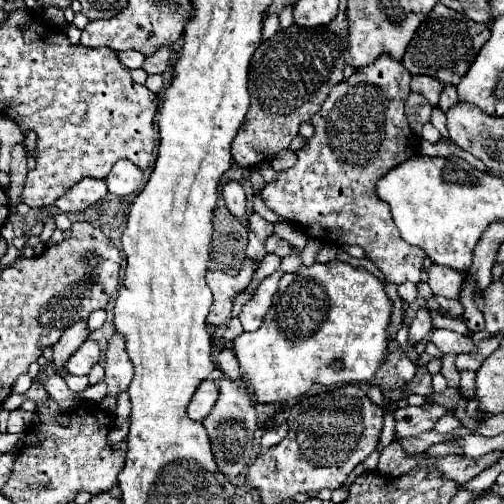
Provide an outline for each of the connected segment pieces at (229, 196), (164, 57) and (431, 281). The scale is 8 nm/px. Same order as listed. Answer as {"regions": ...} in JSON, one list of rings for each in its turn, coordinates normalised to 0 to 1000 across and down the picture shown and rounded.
{"regions":[[[[456,359],[444,367],[440,375],[440,391],[444,391],[444,403],[452,411],[452,419],[492,450],[492,423],[488,423],[488,387],[484,387],[484,375],[476,363],[468,359]]],[[[317,93],[317,97],[313,97],[306,109],[294,109],[294,113],[286,117],[282,137],[286,137],[294,149],[325,145],[325,141],[333,137],[337,109],[341,109],[341,97],[337,97],[337,93]]],[[[857,526],[849,534],[849,565],[861,585],[877,585],[889,593],[909,593],[909,581],[917,573],[917,542],[897,538],[889,530],[865,530]]]]}

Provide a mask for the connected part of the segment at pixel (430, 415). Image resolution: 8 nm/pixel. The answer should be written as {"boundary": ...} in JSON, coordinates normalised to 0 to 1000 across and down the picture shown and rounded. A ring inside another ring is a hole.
{"boundary":[[[845,800],[837,808],[806,808],[806,812],[786,812],[782,827],[786,827],[786,863],[798,867],[817,867],[817,863],[833,863],[841,855],[853,855],[861,847],[861,839],[877,827],[893,819],[893,812],[885,812],[873,800]]]}

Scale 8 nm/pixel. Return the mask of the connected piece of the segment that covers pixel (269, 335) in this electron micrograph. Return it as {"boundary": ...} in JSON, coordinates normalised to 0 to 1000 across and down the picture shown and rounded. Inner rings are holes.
{"boundary":[[[671,514],[651,518],[651,522],[623,522],[619,530],[599,526],[587,542],[567,542],[560,550],[552,577],[540,589],[540,609],[528,621],[520,649],[512,657],[500,657],[500,661],[480,661],[476,669],[464,673],[464,696],[468,696],[468,708],[476,716],[476,748],[496,768],[508,772],[508,796],[512,800],[560,800],[567,792],[595,788],[619,768],[619,760],[631,760],[631,764],[675,764],[675,760],[690,764],[690,760],[702,760],[702,756],[738,756],[746,732],[762,716],[762,696],[770,688],[766,653],[770,653],[774,621],[778,621],[774,613],[778,613],[778,601],[770,601],[770,589],[762,585],[762,569],[754,569],[754,554],[742,550],[738,542],[730,542],[722,530],[698,530],[694,522],[683,522],[683,518],[671,518]]]}

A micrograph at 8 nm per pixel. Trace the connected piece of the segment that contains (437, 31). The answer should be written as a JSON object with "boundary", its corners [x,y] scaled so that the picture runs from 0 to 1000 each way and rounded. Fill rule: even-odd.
{"boundary":[[[869,6],[825,58],[825,65],[798,113],[798,129],[817,149],[849,149],[849,153],[869,157],[877,165],[877,173],[909,169],[913,157],[929,145],[948,101],[956,97],[956,89],[968,77],[972,77],[972,58],[964,46],[944,46],[944,42],[929,38],[921,26],[905,26],[905,22],[889,18],[885,10]]]}

